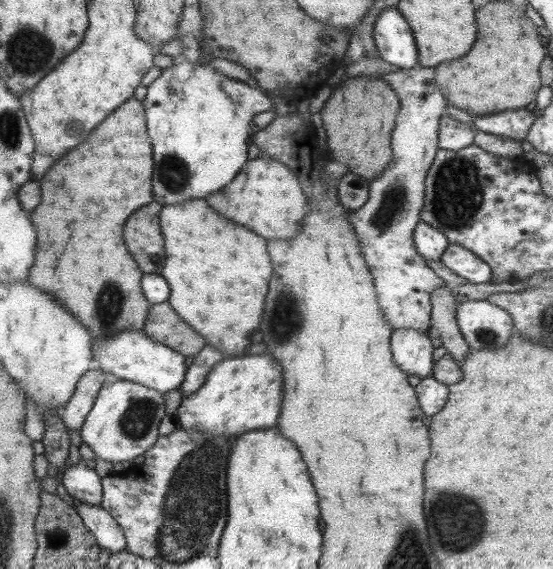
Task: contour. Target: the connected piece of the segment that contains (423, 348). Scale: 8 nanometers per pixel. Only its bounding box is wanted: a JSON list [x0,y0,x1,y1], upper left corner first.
[389,328,434,378]

